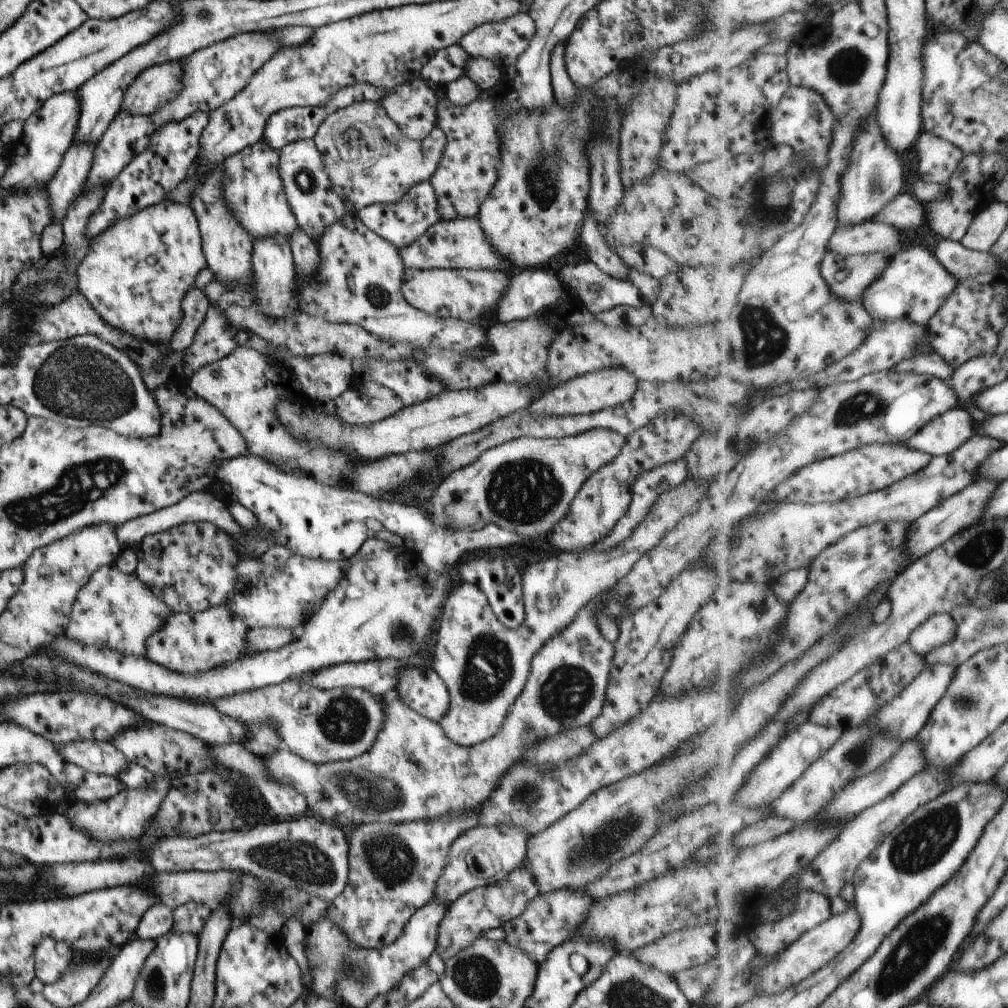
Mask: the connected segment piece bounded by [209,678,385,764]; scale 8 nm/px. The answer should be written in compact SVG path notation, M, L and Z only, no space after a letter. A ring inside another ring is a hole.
M297 678L285 680L275 685L263 686L259 690L249 690L249 692L241 692L241 694L233 694L233 696L223 696L223 698L213 700L209 704L224 716L229 716L243 723L257 722L257 724L265 724L265 722L269 722L277 730L282 747L293 752L295 756L299 756L302 760L311 762L311 764L323 764L352 760L369 750L371 744L375 741L379 728L381 728L381 722L383 722L384 702L384 697L373 696L373 694L369 694L361 688L339 686L328 690L319 690L317 686L307 684L305 680Z

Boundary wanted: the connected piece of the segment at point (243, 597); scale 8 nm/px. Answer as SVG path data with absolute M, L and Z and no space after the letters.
M270 546L266 556L254 559L242 559L238 562L235 576L235 592L227 598L225 608L231 610L237 620L243 620L248 629L282 627L294 631L300 631L304 627L303 622L315 614L315 610L324 602L327 592L335 588L335 584L341 580L343 572L347 568L344 560L322 560L305 558L299 554L293 554L285 546Z

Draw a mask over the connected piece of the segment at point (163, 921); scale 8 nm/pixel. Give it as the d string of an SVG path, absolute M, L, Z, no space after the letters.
M160 903L153 904L141 914L134 934L138 940L156 941L172 929L172 924L172 910Z

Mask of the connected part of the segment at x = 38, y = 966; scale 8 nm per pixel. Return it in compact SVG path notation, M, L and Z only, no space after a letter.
M43 938L43 942L39 942L33 950L34 977L43 985L57 982L59 976L69 968L71 954L72 951L61 941Z

